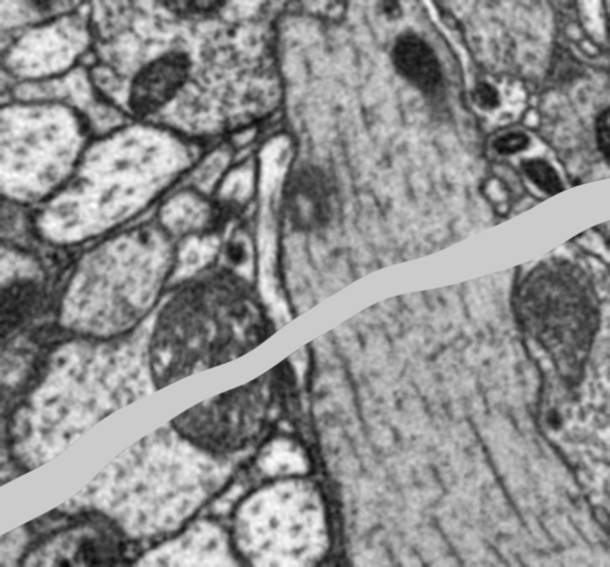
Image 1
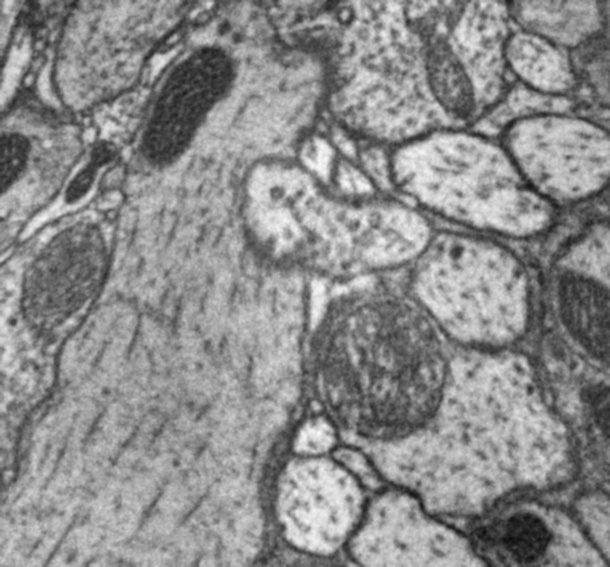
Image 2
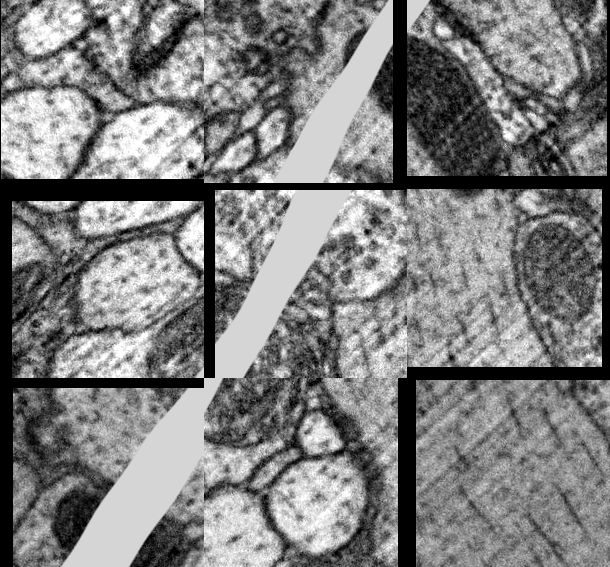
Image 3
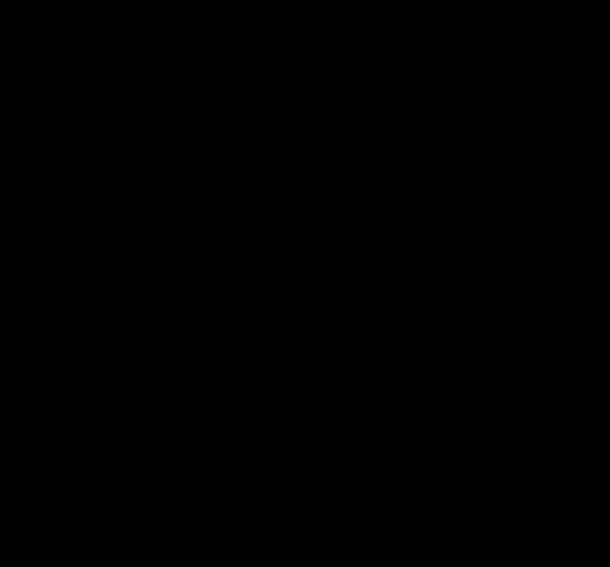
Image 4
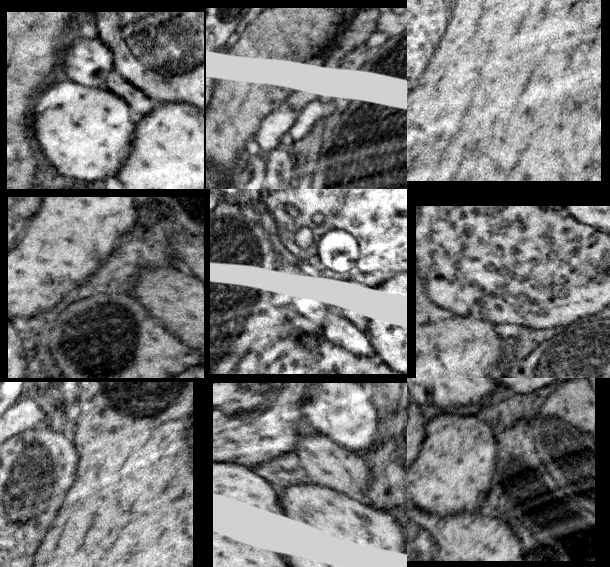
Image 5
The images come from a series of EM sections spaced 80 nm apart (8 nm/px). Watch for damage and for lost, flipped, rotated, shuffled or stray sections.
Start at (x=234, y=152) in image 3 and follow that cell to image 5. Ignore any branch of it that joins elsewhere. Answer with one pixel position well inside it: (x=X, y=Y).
(x=336, y=328)

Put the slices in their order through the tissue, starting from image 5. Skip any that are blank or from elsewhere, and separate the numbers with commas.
5, 3, 2, 1

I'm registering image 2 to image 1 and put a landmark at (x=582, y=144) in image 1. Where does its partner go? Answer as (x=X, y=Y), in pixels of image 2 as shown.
(x=42, y=161)

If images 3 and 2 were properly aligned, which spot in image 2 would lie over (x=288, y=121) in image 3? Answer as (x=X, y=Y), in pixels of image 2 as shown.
(x=295, y=128)

